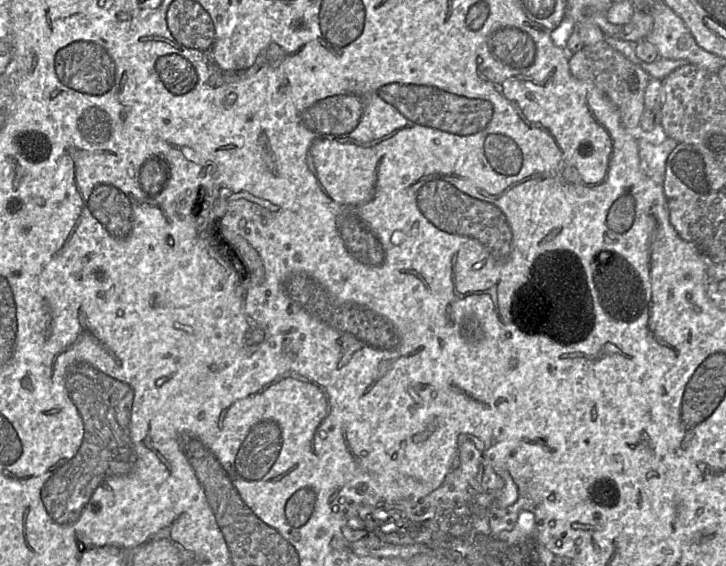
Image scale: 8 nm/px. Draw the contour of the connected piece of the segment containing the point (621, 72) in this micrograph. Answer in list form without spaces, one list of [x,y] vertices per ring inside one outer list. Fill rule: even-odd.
[[[606,42],[584,45],[581,50],[572,54],[569,60],[569,70],[578,80],[592,82],[617,107],[620,119],[626,130],[640,125],[645,110],[644,94],[651,79],[641,66],[629,61],[622,53],[613,49]]]

